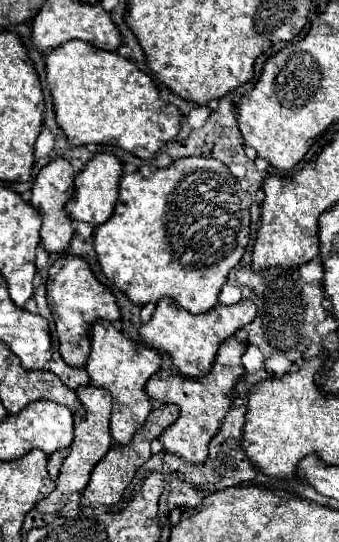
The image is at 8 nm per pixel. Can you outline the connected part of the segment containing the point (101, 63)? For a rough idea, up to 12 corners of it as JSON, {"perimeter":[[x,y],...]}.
{"perimeter":[[70,40],[46,56],[72,146],[152,160],[182,112],[120,54]]}

